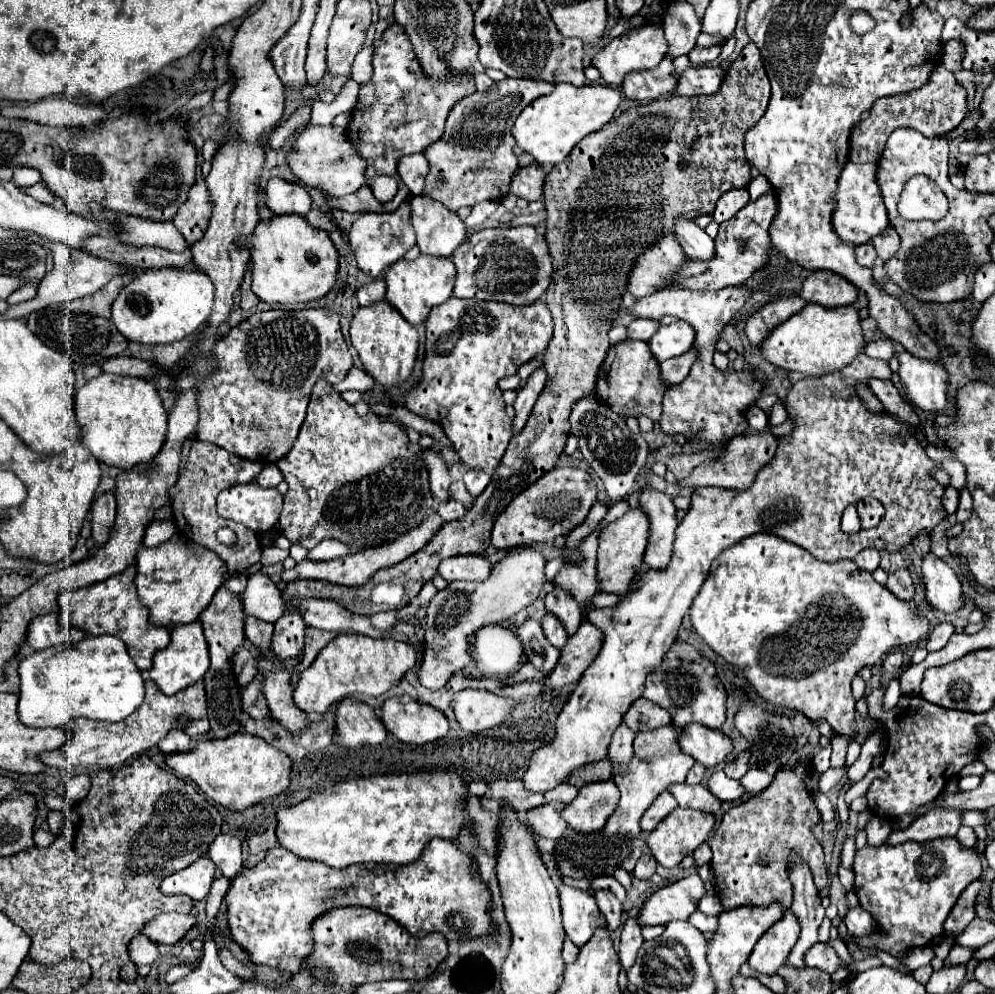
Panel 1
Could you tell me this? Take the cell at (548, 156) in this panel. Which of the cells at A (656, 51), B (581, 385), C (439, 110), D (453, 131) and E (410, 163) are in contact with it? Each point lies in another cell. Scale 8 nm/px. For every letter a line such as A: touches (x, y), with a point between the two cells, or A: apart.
A: touches (609, 84)
B: touches (579, 142)
C: apart
D: touches (524, 108)
E: apart

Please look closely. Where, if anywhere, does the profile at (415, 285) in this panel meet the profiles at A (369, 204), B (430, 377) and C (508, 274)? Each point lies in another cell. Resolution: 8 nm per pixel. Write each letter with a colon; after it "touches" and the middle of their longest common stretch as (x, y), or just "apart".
A: apart
B: touches (436, 306)
C: touches (455, 275)

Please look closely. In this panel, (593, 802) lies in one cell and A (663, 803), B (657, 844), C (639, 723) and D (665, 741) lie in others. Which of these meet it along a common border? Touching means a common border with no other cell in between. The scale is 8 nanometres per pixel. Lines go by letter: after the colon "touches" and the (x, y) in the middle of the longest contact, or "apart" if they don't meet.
A: apart
B: apart
C: apart
D: touches (607, 818)

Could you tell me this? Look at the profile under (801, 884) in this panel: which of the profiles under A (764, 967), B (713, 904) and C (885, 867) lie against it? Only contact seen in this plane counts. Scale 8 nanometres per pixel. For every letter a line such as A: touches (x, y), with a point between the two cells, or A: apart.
A: touches (798, 933)
B: apart
C: apart

